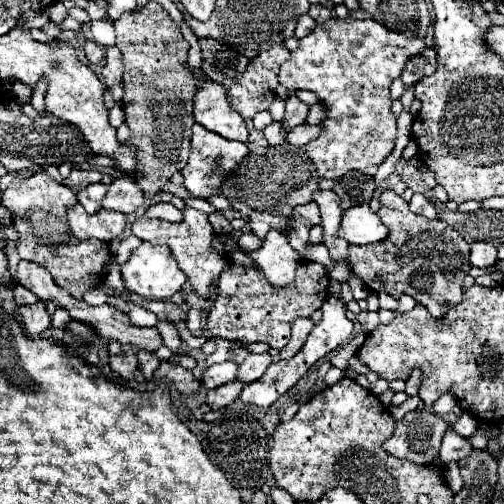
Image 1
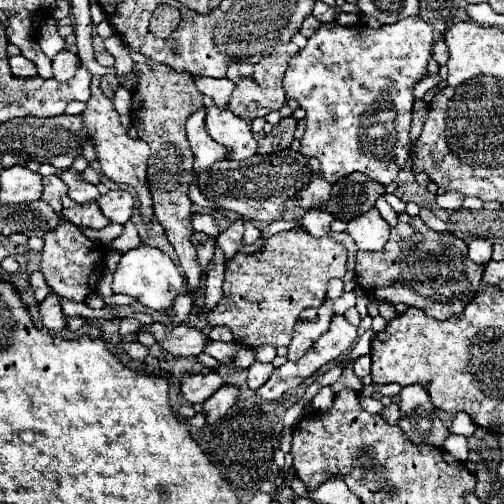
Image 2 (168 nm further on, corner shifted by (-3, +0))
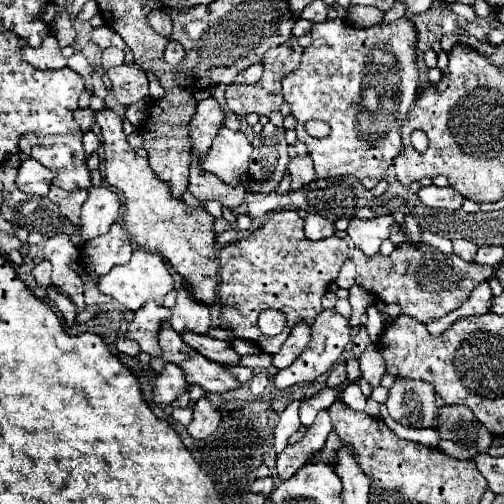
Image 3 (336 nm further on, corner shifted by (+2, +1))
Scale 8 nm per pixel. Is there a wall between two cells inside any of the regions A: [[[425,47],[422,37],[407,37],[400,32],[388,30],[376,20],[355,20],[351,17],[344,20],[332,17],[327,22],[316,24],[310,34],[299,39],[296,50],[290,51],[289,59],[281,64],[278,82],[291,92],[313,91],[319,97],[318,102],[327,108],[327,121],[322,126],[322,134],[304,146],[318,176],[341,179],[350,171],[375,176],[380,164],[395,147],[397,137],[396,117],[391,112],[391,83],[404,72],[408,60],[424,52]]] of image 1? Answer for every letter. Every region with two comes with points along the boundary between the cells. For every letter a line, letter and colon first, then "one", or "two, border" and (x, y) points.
A: one

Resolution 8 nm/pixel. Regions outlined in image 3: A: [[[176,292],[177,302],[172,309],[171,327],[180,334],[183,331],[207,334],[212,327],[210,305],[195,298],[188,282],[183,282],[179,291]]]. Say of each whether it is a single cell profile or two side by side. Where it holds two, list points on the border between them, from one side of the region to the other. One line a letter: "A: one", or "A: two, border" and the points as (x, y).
A: one

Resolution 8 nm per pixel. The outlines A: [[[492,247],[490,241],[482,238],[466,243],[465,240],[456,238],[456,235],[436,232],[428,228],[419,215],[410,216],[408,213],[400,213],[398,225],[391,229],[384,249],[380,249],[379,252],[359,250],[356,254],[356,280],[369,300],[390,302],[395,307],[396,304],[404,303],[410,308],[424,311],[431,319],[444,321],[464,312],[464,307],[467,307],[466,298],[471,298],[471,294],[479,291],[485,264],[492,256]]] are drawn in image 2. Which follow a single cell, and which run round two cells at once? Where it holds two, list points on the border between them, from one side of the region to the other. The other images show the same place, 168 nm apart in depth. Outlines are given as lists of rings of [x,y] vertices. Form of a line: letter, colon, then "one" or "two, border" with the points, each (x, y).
A: two, border (467, 243), (467, 256), (476, 263), (484, 265)

